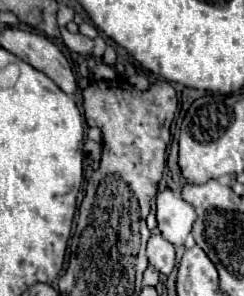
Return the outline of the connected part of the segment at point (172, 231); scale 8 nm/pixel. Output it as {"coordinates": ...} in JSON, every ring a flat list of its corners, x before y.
{"coordinates":[[165,188,163,192,157,194,157,228,161,232,161,236,171,242,173,246,183,246,185,244,185,238,189,236,191,232,191,226,195,222,195,210,189,202,185,202,179,194,173,194,169,188]]}

